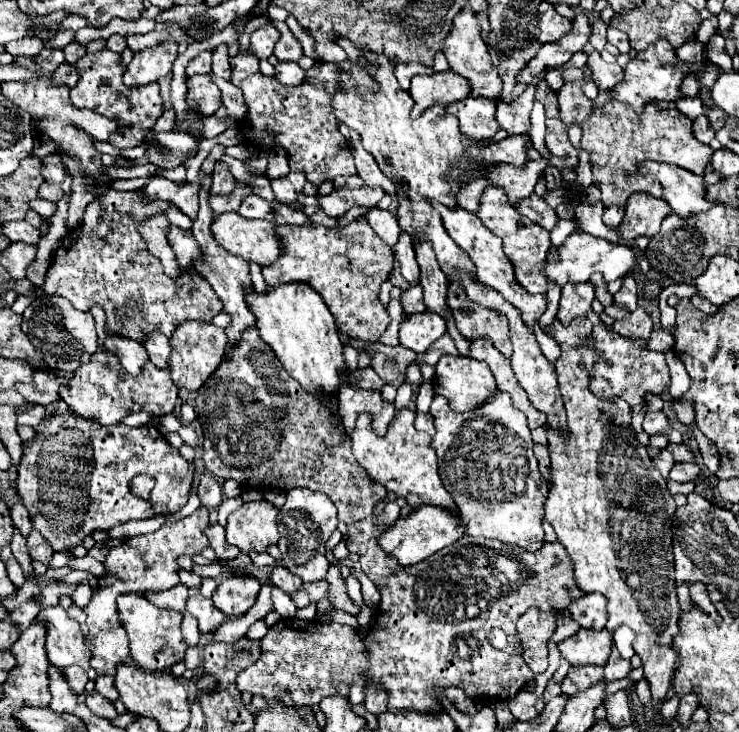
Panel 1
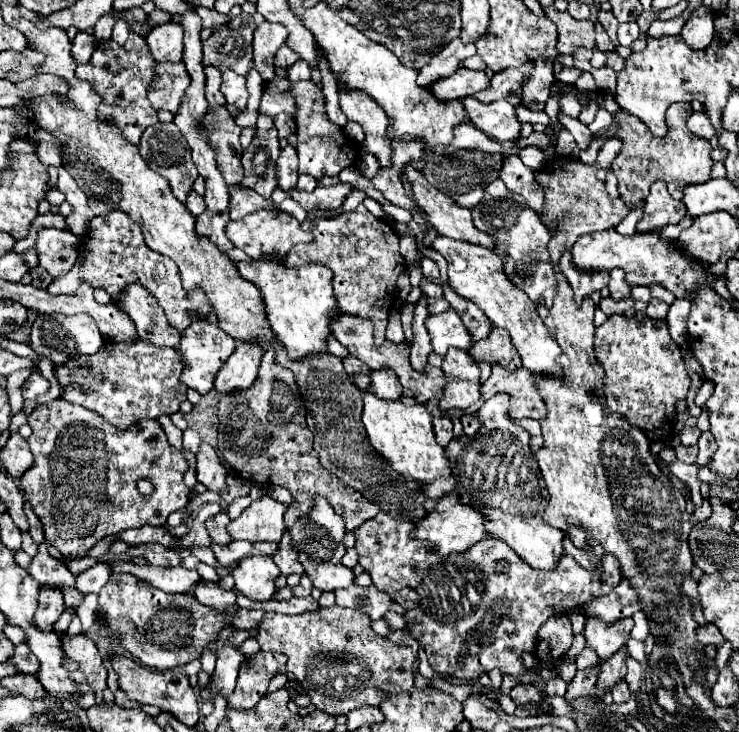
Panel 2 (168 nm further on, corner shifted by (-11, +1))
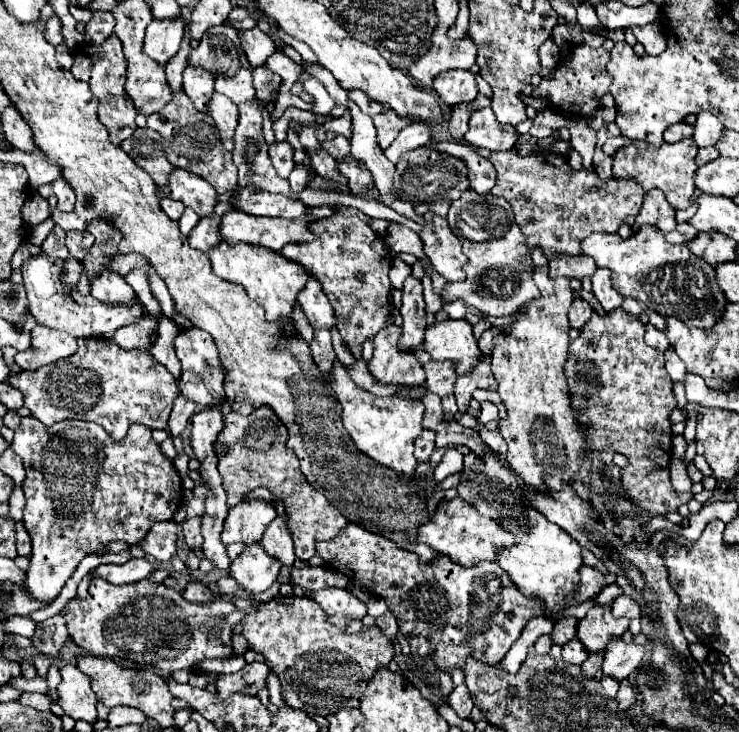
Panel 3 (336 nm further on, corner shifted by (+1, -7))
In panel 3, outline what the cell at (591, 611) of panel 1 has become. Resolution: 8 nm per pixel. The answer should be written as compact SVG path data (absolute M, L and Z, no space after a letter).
M622 594L622 596L618 596L618 598L614 600L614 604L612 604L612 614L614 614L616 618L622 618L622 616L626 616L626 618L640 618L640 604L636 604L630 596Z

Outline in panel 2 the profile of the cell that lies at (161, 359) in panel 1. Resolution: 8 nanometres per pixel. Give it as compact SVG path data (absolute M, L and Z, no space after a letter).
M128 286L128 290L124 290L124 302L120 302L120 308L134 320L140 340L156 348L178 346L180 332L168 326L168 320L160 306L156 306L156 300L150 298L146 290L140 290L140 286Z

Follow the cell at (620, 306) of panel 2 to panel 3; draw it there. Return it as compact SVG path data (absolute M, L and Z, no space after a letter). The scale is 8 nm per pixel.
M574 298L570 310L568 310L568 322L570 322L570 328L576 328L580 330L584 326L584 322L588 322L588 318L592 316L592 306L582 300L582 298Z

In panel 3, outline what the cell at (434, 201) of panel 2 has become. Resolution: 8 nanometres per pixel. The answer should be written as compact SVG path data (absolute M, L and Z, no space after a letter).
M350 102L348 104L348 112L352 118L352 138L350 138L350 154L356 162L362 162L366 166L366 170L370 170L376 188L380 190L380 196L386 204L390 204L390 208L394 208L398 214L412 218L418 224L424 224L424 218L418 216L414 212L412 202L402 200L400 196L396 196L392 190L392 178L394 178L394 164L384 156L384 150L378 146L376 142L376 128L372 124L372 118L362 114L360 108Z

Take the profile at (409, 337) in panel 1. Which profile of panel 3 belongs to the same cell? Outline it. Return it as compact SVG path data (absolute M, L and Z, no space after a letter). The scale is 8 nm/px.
M444 320L444 322L436 322L432 328L426 330L426 338L424 338L424 348L426 352L432 354L434 360L450 360L458 364L458 374L468 374L482 358L482 352L476 346L476 340L472 336L472 326L466 320Z

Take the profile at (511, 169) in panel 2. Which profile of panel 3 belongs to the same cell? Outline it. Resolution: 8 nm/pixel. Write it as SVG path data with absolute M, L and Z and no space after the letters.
M432 142L432 150L450 154L454 158L460 158L468 168L468 182L470 188L474 188L478 194L488 194L496 182L496 172L492 170L490 162L474 152L472 146L464 142Z

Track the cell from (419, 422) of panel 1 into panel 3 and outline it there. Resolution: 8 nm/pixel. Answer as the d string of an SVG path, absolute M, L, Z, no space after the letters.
M424 430L418 438L416 438L416 460L418 462L428 462L430 454L434 450L434 432L432 430Z

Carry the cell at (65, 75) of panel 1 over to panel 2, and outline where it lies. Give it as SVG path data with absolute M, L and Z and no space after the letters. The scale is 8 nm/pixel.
M38 74L26 82L19 82L16 84L19 89L29 93L29 98L36 96L44 96L48 92L58 92L58 94L68 94L70 84L60 76L54 74Z

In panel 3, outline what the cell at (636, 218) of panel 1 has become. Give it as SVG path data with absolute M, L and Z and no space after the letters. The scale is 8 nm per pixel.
M654 188L644 194L644 204L640 214L636 216L636 228L642 224L654 224L662 232L672 232L676 228L676 218L674 218L674 208L668 204L664 194Z

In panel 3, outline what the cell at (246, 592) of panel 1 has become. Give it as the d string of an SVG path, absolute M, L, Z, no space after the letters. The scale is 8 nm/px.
M248 544L242 554L232 562L230 576L238 580L238 584L246 592L266 592L278 578L282 564L266 554L260 544Z

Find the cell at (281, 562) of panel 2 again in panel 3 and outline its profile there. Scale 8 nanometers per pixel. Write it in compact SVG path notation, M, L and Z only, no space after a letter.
M278 514L266 528L264 536L262 536L262 542L264 550L268 554L272 554L274 558L280 558L282 566L292 566L294 560L296 560L296 554L294 554L294 544L292 544L292 536L288 532L288 526L286 526L286 514Z

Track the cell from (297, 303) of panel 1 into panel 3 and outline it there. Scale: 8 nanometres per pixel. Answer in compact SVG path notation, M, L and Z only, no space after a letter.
M222 240L220 244L216 244L208 250L208 258L212 262L212 270L214 270L216 276L244 286L248 296L254 302L258 302L260 306L268 306L266 308L266 318L270 322L278 320L278 318L288 318L290 320L292 308L296 304L296 294L308 282L308 272L306 272L304 266L284 258L280 252L268 250L266 246L252 246L252 244L246 244L246 242L240 242L240 244L232 246L232 244Z

